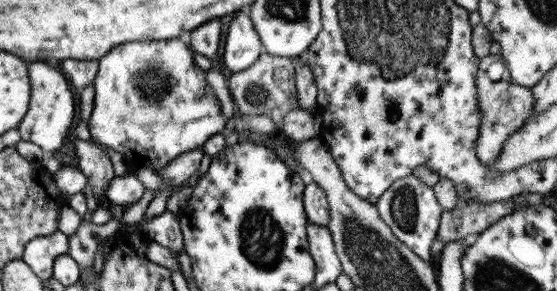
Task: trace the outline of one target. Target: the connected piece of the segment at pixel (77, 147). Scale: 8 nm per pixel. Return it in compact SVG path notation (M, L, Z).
M77 136L73 139L74 152L78 159L78 168L89 179L88 194L96 199L105 197L105 187L115 176L112 160L106 151L102 151L93 140L82 140Z

